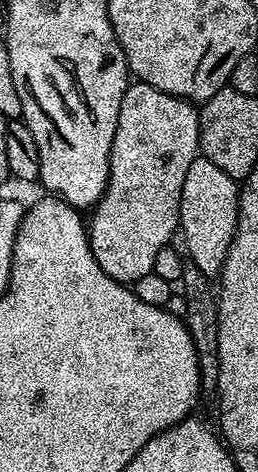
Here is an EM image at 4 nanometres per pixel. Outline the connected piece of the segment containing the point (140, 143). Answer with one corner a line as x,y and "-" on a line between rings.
136,81
129,84
126,95
122,95
122,107
118,111
118,127
114,131
114,143
110,151
110,175
108,176
108,186
102,196
100,202
90,213
90,224
87,226
88,242
92,248
94,259
98,263
98,267
102,267
102,271
106,271
106,275
110,275
110,279
115,281
123,281
125,283
133,283
132,281
140,281
143,277
151,278
153,276
152,268
154,267
154,259
158,255
158,251
169,248
173,244
172,236
177,236
180,228
180,196
182,195
182,183
186,183
186,171
190,171
190,163
194,163
200,153
200,114
197,106
191,101
186,101
182,97
175,97
166,91
158,91
158,87
150,87
145,81

